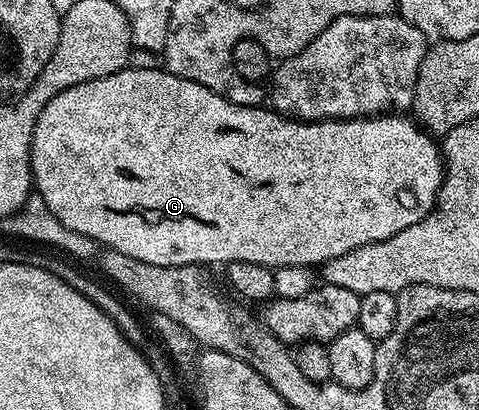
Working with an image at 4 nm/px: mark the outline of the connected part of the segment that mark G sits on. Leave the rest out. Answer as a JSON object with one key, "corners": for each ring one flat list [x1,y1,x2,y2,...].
{"corners":[[126,67,114,74,67,87,45,107,35,123,30,145,30,167,36,196,47,203,51,215,79,231,79,235,90,237,106,250,131,255,142,263,155,263,155,267,176,265,217,265,231,261,246,261,276,267,279,265,304,265,320,267,326,261,347,255,364,245,383,239,391,239,403,227,419,223,433,209,437,192,445,182,443,149,435,142,434,134,424,130,409,115,378,115,375,117,347,117,335,121,295,121,282,117,272,108,252,109,252,104,236,105,223,95,215,95,207,87,191,79,183,79,164,67,135,69]]}

